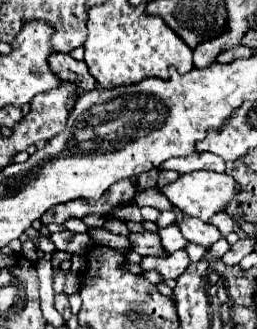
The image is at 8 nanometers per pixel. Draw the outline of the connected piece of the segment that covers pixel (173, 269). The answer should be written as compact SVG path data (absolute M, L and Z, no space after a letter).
M177 250L175 254L169 254L169 256L165 256L165 258L157 258L157 256L143 256L143 260L141 260L141 268L143 270L157 270L161 276L163 276L163 280L169 280L169 278L177 278L177 276L181 276L185 270L187 270L187 266L189 266L189 256L187 256L187 252L185 250Z

